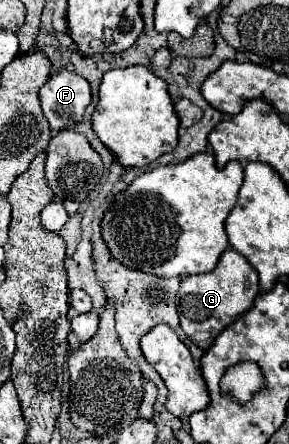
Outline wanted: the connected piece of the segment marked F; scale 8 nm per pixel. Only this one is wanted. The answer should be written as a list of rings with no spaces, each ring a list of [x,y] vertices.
[[[62,69],[40,89],[40,103],[52,133],[72,129],[82,121],[86,107],[92,103],[90,85],[78,73]]]

